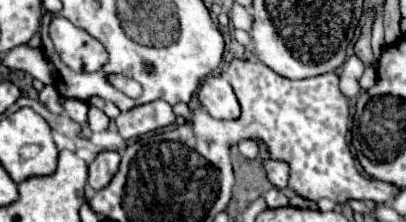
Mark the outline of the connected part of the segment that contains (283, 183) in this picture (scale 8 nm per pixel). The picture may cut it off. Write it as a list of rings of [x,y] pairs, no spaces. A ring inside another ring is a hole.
[[[261,141],[261,147],[259,147],[259,159],[261,159],[261,163],[263,163],[263,167],[265,167],[265,171],[267,171],[267,179],[277,187],[277,189],[287,189],[287,181],[289,181],[289,169],[287,169],[287,165],[283,165],[283,161],[275,161],[273,157],[271,157],[271,153],[269,153],[269,149],[267,149],[267,145],[263,145],[263,141]]]

